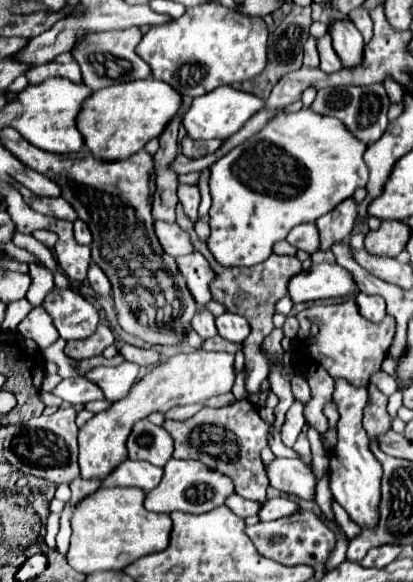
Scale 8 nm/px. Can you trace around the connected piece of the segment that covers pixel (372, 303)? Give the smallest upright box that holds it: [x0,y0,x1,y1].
[355,293,385,323]

